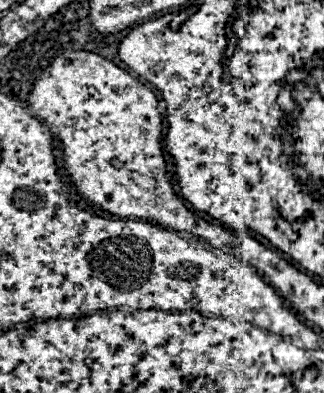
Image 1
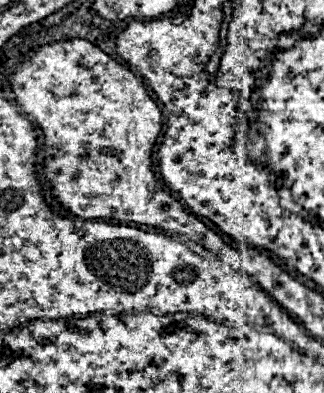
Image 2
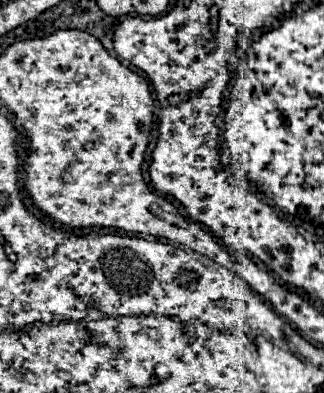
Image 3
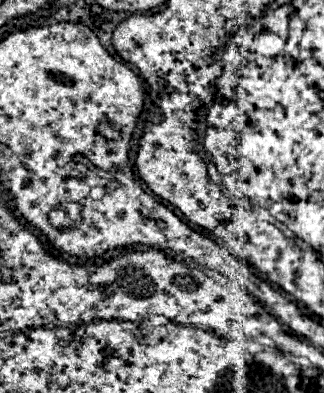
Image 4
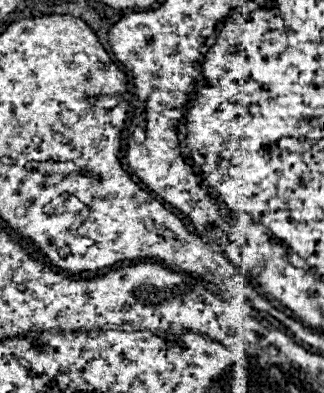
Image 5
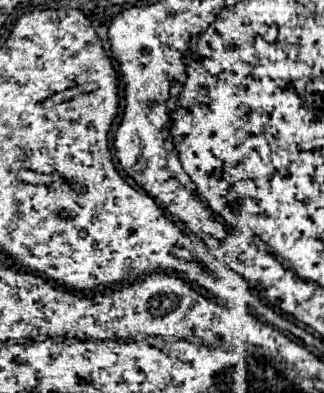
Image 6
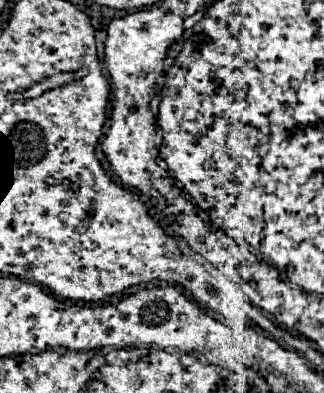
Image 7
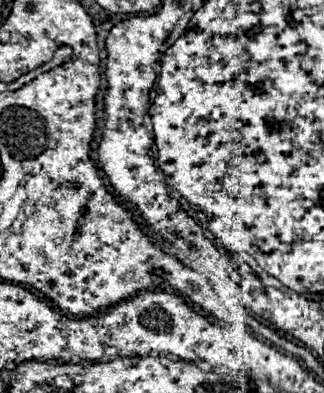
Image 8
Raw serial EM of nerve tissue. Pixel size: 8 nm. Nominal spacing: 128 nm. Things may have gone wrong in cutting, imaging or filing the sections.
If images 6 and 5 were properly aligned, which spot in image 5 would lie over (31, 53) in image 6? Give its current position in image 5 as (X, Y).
(30, 47)

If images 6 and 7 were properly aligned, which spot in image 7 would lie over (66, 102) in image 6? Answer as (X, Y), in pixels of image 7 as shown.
(66, 100)

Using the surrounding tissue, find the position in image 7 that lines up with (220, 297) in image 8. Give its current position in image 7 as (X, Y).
(219, 299)

